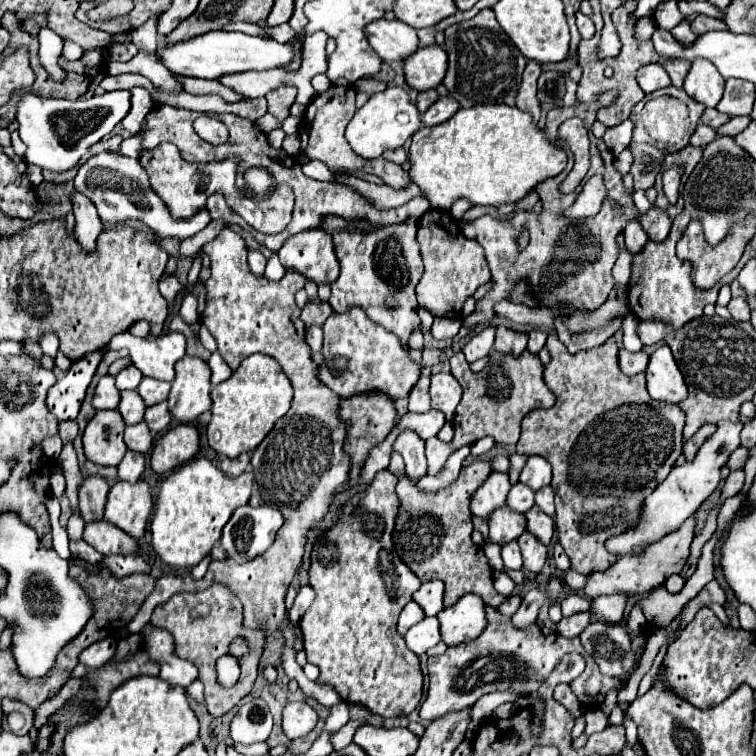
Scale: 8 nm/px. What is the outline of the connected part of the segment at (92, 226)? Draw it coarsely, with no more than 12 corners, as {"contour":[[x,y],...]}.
{"contour":[[72,196],[74,238],[94,252],[104,230],[92,200]]}

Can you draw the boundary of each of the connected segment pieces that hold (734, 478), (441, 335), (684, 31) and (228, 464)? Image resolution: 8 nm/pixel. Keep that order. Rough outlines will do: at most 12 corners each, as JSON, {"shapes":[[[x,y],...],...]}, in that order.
{"shapes":[[[744,470],[730,472],[722,496],[730,498],[740,492],[744,484]],[[436,318],[432,336],[438,340],[454,338],[462,322]],[[682,20],[672,34],[680,42],[690,42],[696,34],[690,28],[690,20]],[[250,454],[224,458],[220,470],[226,476],[240,476],[250,464]]]}

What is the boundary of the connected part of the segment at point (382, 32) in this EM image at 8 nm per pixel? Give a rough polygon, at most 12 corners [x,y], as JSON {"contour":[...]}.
{"contour":[[382,18],[366,28],[370,46],[384,62],[418,50],[416,30]]}

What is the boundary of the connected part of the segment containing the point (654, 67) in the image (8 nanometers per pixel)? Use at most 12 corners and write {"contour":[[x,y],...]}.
{"contour":[[648,64],[636,74],[646,94],[670,86],[662,64]]}

